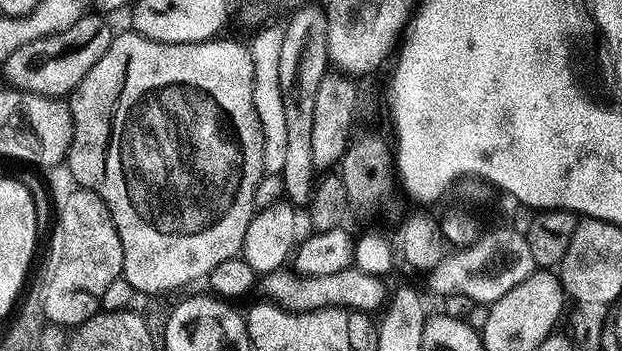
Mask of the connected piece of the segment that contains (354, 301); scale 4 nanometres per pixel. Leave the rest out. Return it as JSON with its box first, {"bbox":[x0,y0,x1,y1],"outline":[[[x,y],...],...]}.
{"bbox":[261,266,389,313],"outline":[[[284,266],[275,272],[264,275],[261,280],[261,288],[267,291],[266,299],[270,303],[278,304],[287,312],[316,312],[318,308],[341,308],[352,312],[361,311],[367,313],[378,313],[380,309],[388,303],[389,288],[386,288],[384,277],[374,276],[365,270],[357,267],[337,270],[337,274],[321,274],[320,276],[310,276],[296,272],[294,267]]]}

